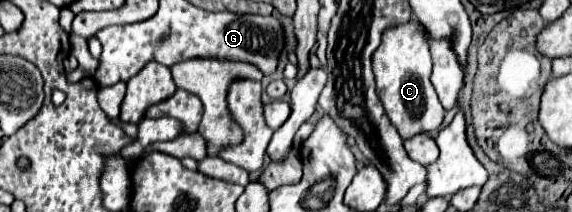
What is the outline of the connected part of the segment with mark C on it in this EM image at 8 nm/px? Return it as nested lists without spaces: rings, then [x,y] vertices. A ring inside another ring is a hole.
[[[412,18],[406,24],[396,24],[384,30],[382,44],[374,52],[372,66],[374,66],[378,96],[402,140],[440,128],[446,112],[440,106],[436,90],[430,82],[430,72],[432,72],[430,46],[424,26],[416,18]]]

